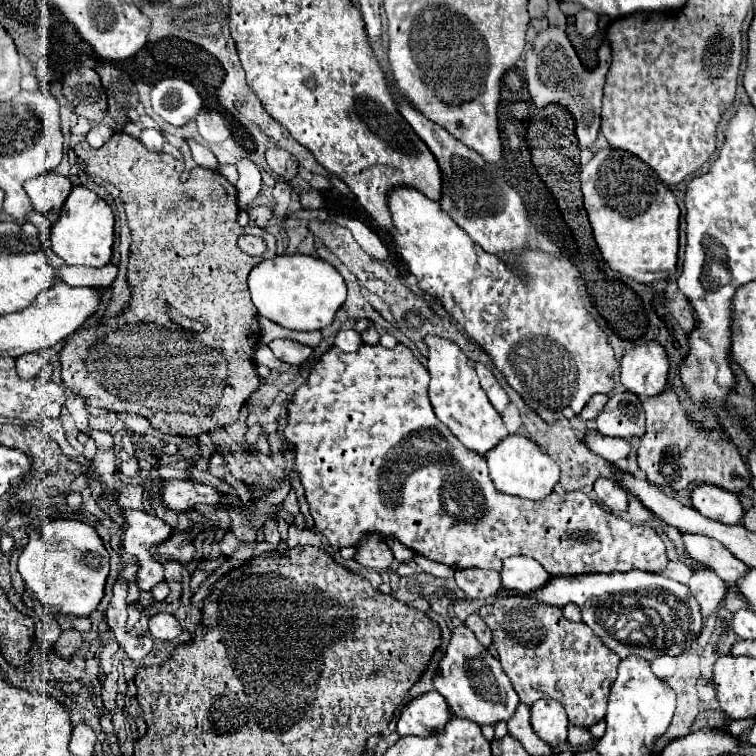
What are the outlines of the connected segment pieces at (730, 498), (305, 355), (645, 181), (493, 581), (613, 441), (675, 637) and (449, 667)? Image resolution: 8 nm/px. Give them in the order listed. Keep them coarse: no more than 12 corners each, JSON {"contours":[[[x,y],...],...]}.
{"contours":[[[712,484],[692,490],[692,508],[724,524],[744,516],[738,496]],[[272,340],[268,348],[290,366],[304,364],[310,346],[294,340]],[[634,154],[581,168],[594,240],[642,284],[674,276],[680,210]],[[456,570],[466,598],[490,598],[502,586],[498,572]],[[586,432],[590,452],[618,464],[630,454],[630,442]],[[650,572],[552,576],[522,594],[582,608],[622,660],[678,656],[702,628],[688,586]],[[468,626],[452,630],[434,690],[454,716],[496,724],[518,704]]]}

